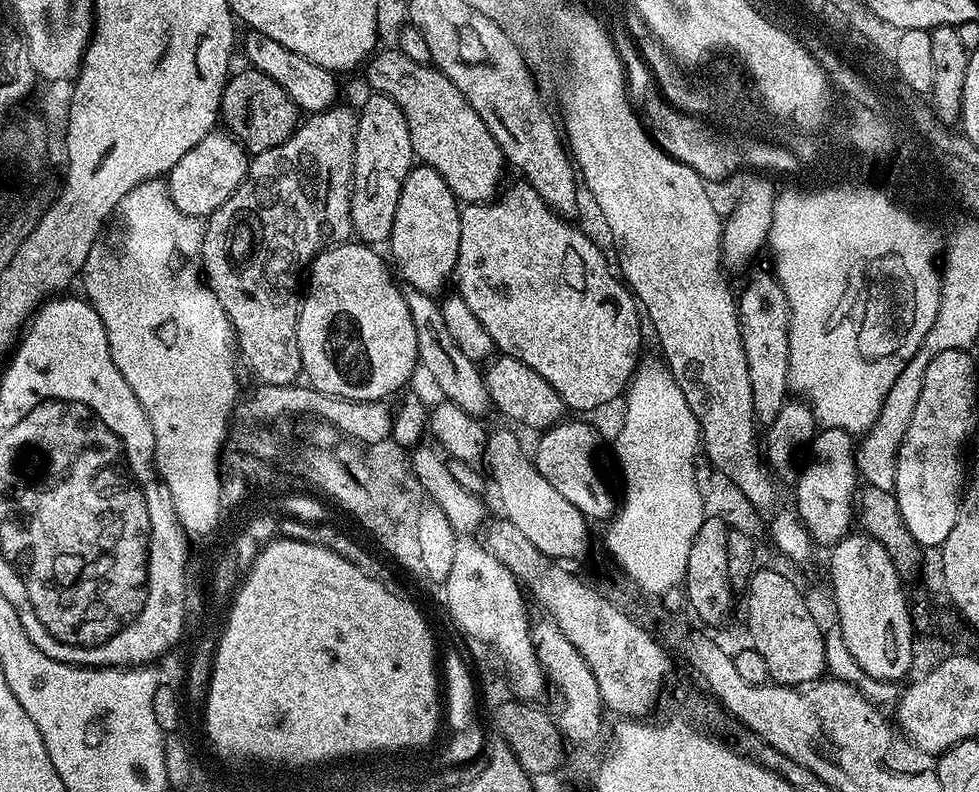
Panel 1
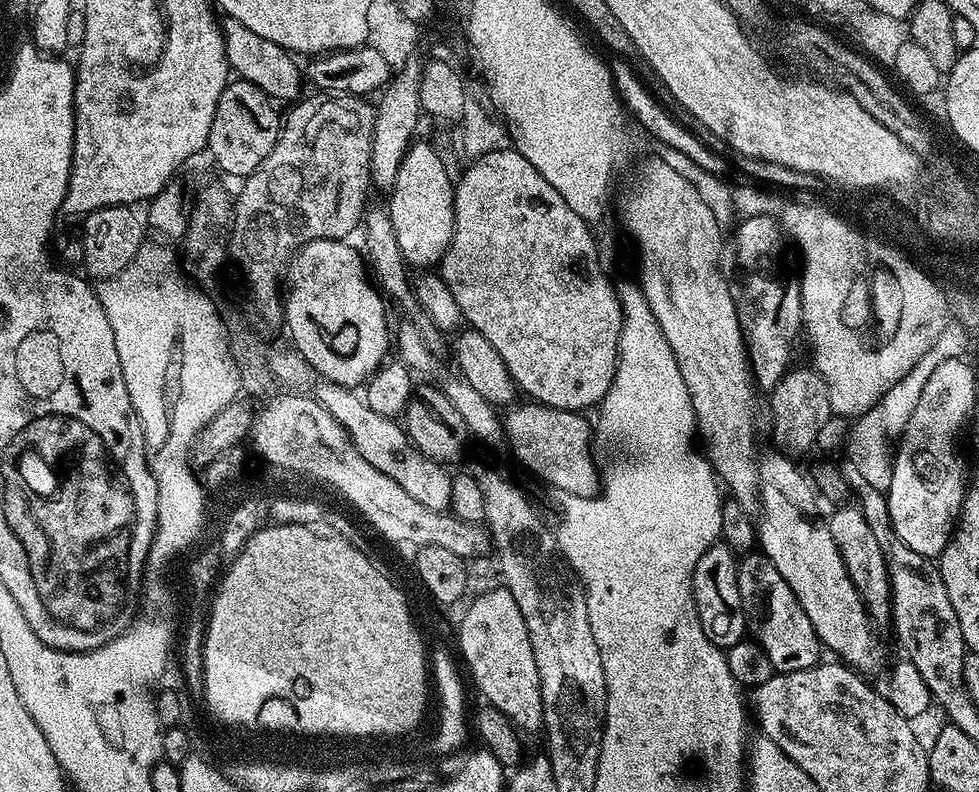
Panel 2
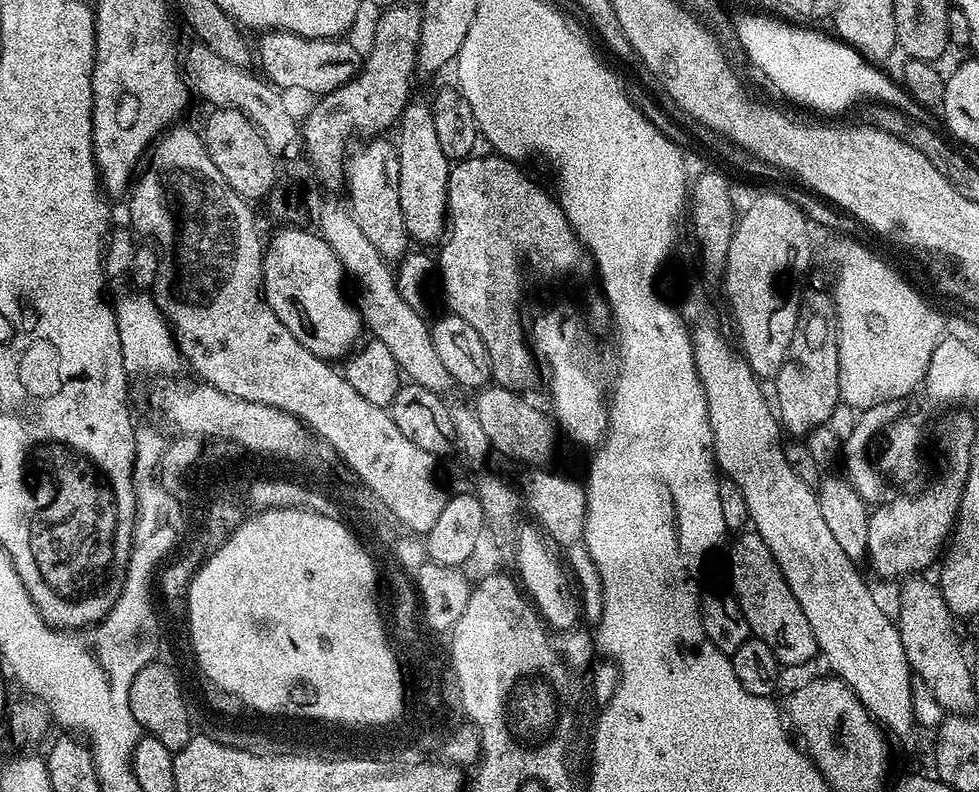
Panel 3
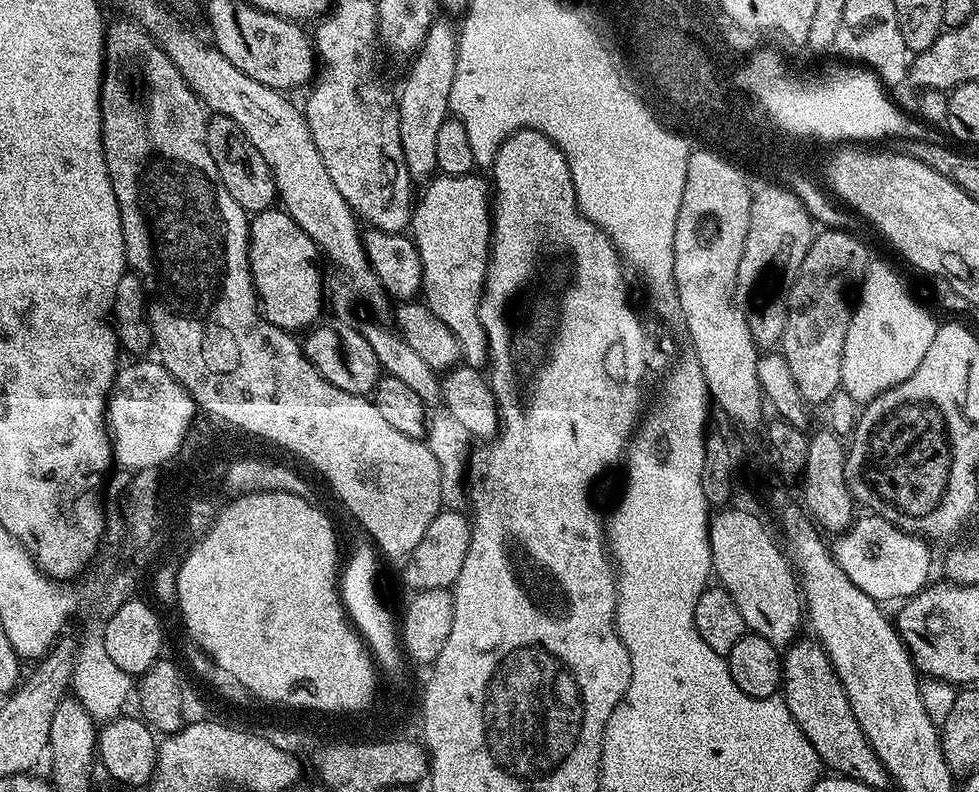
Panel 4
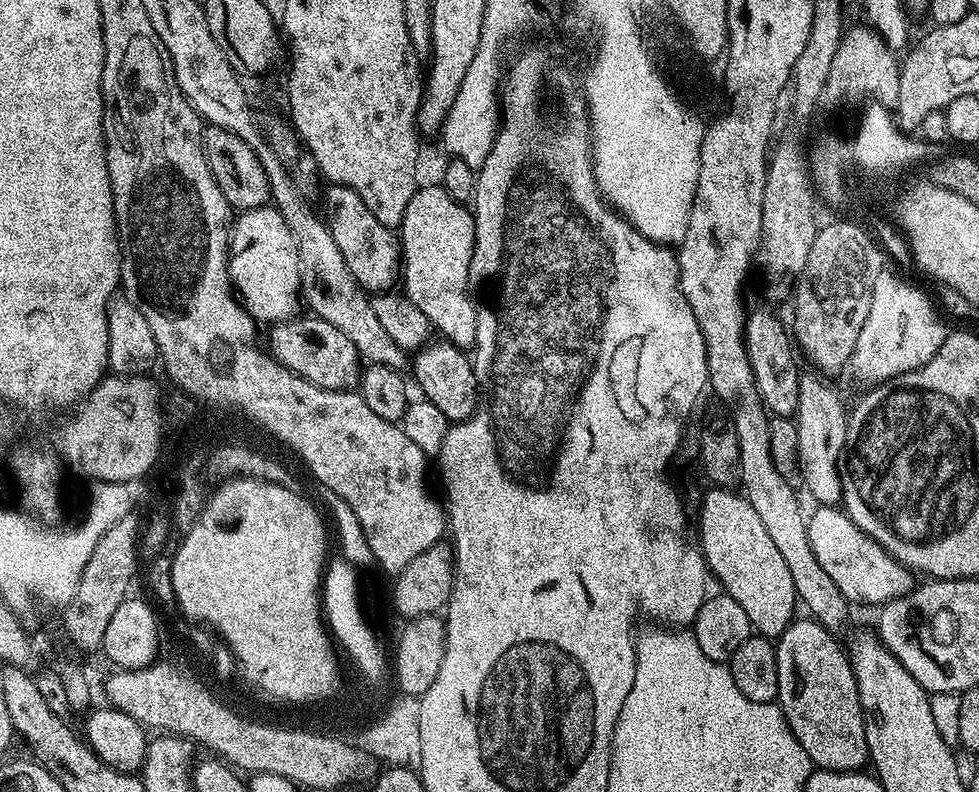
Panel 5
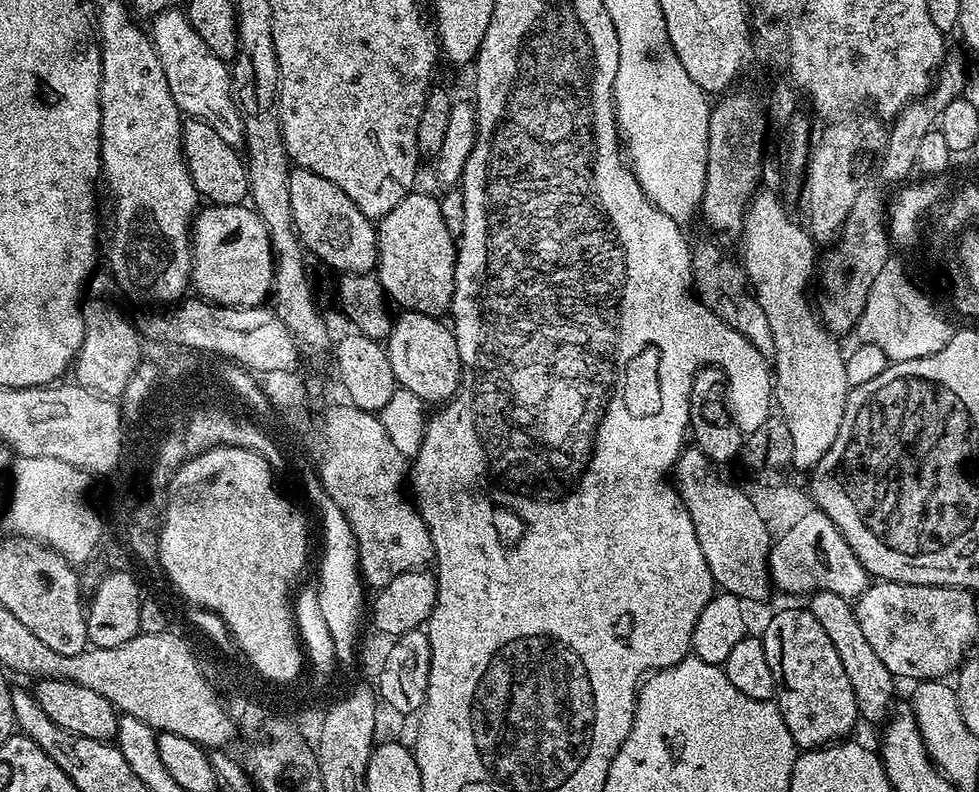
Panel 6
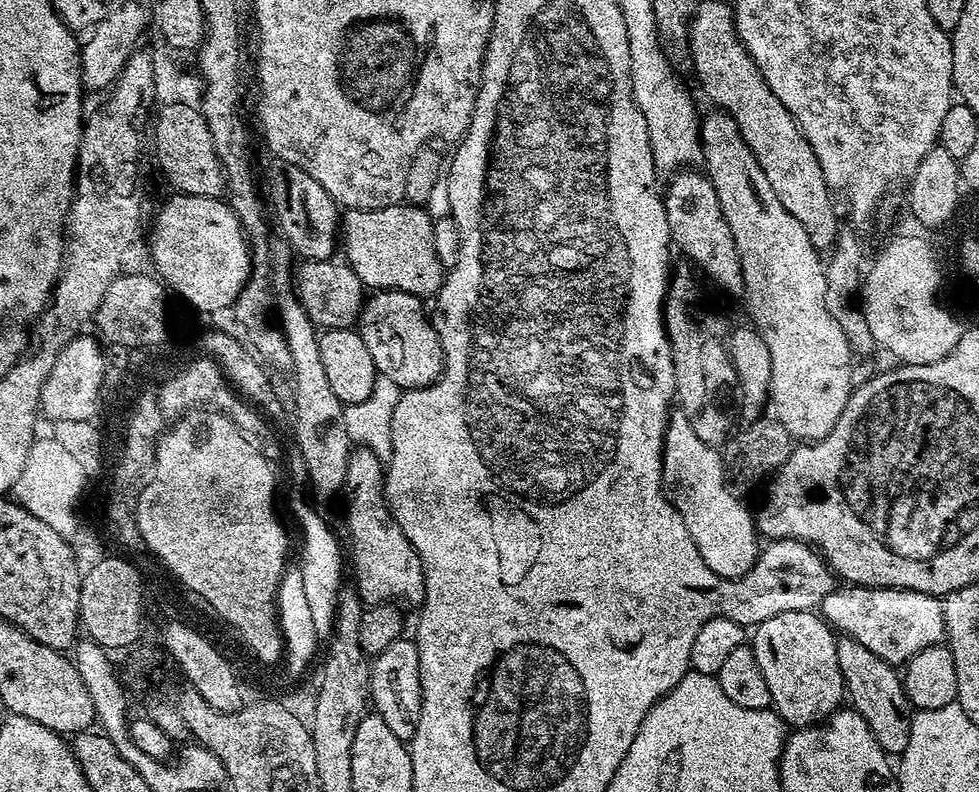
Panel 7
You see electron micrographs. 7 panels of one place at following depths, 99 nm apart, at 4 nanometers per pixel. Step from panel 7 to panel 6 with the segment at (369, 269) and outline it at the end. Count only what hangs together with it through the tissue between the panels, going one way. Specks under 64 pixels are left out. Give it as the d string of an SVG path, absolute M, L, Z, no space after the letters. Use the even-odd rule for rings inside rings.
M419 190L409 192L390 214L380 219L376 229L374 275L385 297L409 312L443 317L452 307L457 247L457 237L442 218L439 199Z

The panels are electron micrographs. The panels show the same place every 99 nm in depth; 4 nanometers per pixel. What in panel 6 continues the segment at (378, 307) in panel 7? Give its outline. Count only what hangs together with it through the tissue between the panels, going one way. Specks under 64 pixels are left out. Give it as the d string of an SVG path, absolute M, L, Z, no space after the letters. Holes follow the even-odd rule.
M407 310L399 314L392 321L392 332L386 341L390 370L394 370L397 385L432 406L451 400L460 384L456 335L443 319L435 316Z

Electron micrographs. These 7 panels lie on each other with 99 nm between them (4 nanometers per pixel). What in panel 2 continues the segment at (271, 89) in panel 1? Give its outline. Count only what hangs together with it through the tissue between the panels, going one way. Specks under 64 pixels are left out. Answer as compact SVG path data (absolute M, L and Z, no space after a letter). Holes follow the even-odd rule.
M236 78L224 87L214 110L214 122L210 122L206 152L226 175L247 178L262 166L266 154L274 150L282 127L281 113L276 113L275 107L265 92L245 80Z

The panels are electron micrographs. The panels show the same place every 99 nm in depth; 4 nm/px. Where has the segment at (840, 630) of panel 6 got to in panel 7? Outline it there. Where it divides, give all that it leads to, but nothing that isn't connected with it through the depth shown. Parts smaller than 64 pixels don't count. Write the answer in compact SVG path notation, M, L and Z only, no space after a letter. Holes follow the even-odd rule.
M840 636L837 639L836 649L846 700L852 711L864 719L866 726L870 726L870 734L874 734L878 746L882 746L882 750L888 753L889 757L903 756L906 746L910 743L914 709L908 703L908 695L904 692L901 673L893 665L878 658L878 654L866 650L866 646L854 642L848 636Z

